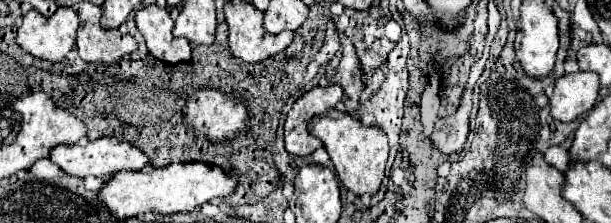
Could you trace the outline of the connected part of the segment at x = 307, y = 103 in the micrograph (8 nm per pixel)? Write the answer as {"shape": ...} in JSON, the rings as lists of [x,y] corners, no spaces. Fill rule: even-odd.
{"shape":[[[339,84],[325,88],[311,88],[303,94],[287,114],[285,120],[285,148],[297,156],[309,156],[317,148],[321,148],[321,140],[307,132],[307,124],[313,116],[327,114],[341,102],[343,88]]]}

